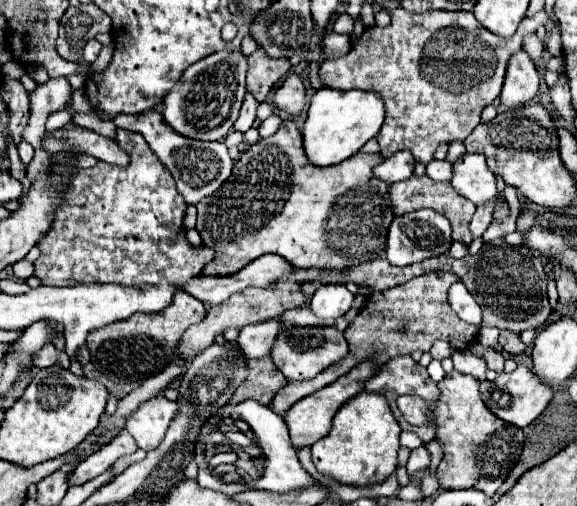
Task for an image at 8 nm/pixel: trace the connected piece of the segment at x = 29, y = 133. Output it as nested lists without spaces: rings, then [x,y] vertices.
[[[66,77],[48,79],[44,85],[38,85],[30,95],[30,121],[24,129],[24,141],[34,149],[40,149],[40,139],[44,135],[44,125],[50,113],[64,109],[70,103],[72,87]]]

